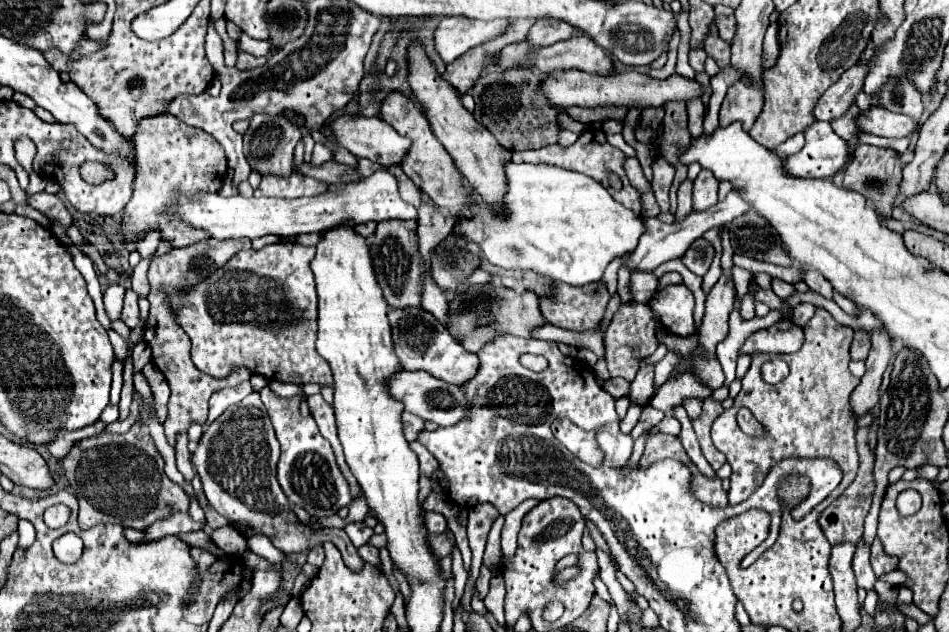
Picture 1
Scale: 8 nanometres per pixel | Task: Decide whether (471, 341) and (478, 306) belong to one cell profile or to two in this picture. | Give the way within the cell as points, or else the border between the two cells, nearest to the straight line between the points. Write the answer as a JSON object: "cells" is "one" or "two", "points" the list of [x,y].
{"cells":"one","points":[[468,333]]}

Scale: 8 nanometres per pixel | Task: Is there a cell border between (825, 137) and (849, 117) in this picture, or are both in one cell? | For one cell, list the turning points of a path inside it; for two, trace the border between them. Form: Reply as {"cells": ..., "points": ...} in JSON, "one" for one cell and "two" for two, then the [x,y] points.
{"cells":"two","points":[[830,122],[830,125],[832,126],[834,132],[838,136],[840,136],[840,138],[848,142],[849,161]]}

